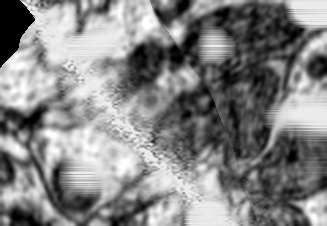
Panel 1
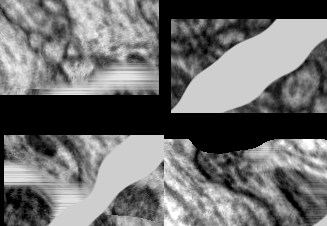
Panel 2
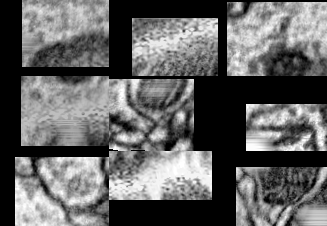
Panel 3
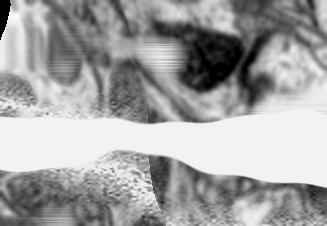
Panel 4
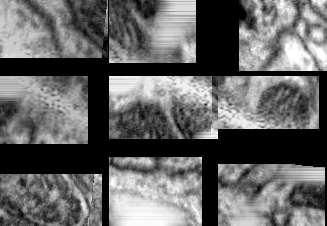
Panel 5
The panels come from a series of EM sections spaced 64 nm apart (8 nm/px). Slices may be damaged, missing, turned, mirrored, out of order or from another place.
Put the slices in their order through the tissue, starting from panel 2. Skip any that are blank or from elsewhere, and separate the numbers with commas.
2, 4, 5, 3, 1

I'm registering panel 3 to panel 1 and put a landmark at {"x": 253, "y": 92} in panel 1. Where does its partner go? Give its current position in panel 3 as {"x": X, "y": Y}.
{"x": 200, "y": 61}

